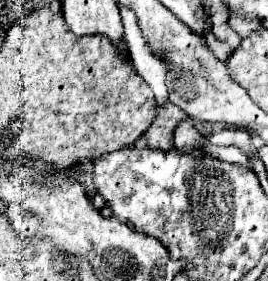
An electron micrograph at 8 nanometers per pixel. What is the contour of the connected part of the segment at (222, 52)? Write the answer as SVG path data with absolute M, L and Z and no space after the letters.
M210 22L205 30L205 40L207 46L216 58L223 62L228 61L233 51L229 48L228 44L216 38L212 32L212 25Z

